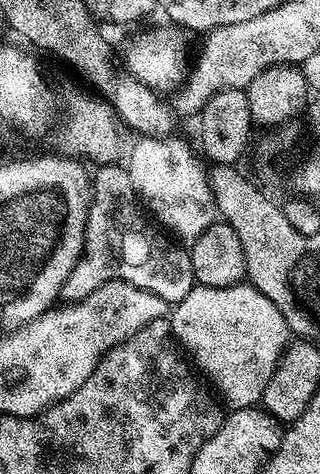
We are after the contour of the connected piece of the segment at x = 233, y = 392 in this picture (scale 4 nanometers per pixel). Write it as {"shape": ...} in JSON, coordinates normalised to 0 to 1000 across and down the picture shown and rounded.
{"shape":[[[775,597],[722,605],[616,601],[584,622],[584,631],[538,646],[534,684],[544,713],[559,722],[563,734],[600,755],[638,802],[675,823],[706,857],[716,852],[719,865],[788,863],[813,848],[834,816],[834,800],[847,800],[894,728],[909,719],[903,692],[872,648],[859,648],[859,639],[834,631],[834,622],[822,622],[797,603]]]}

